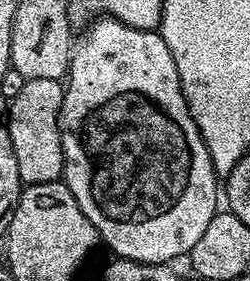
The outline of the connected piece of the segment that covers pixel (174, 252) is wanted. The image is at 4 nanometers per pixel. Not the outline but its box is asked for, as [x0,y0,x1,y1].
[60,16,222,265]

